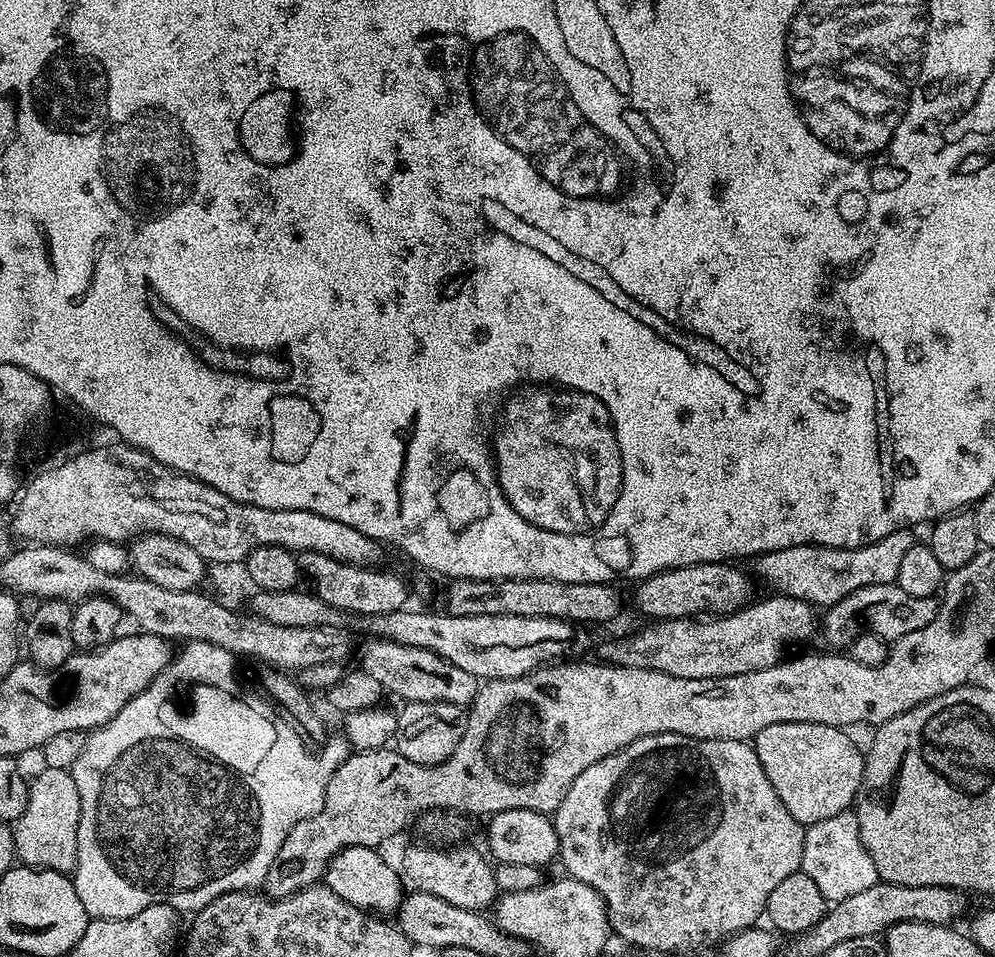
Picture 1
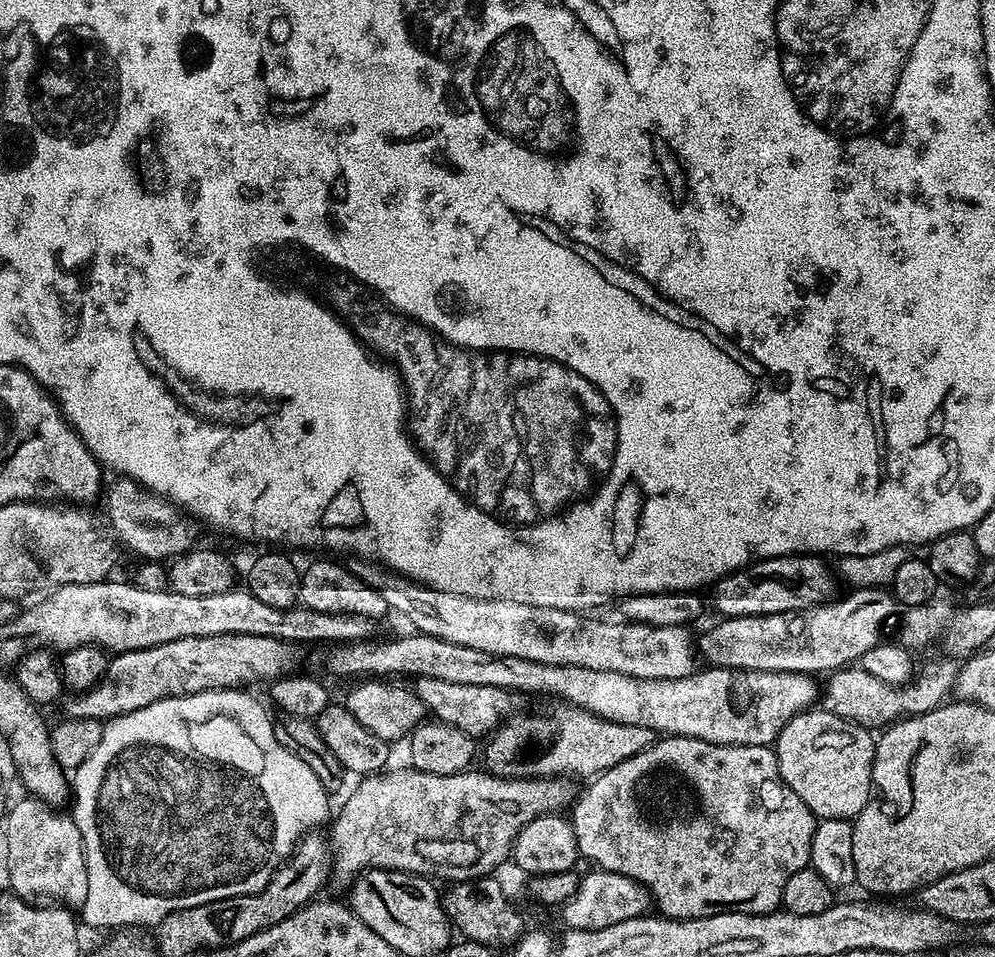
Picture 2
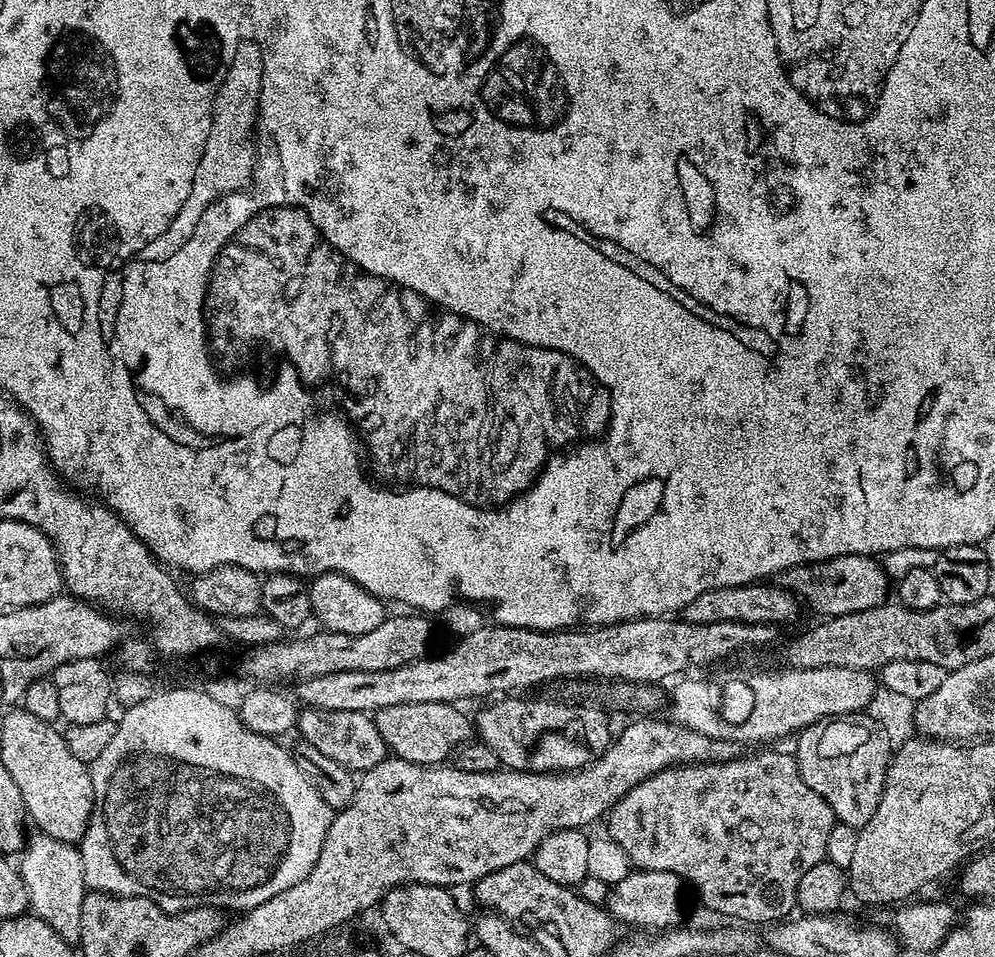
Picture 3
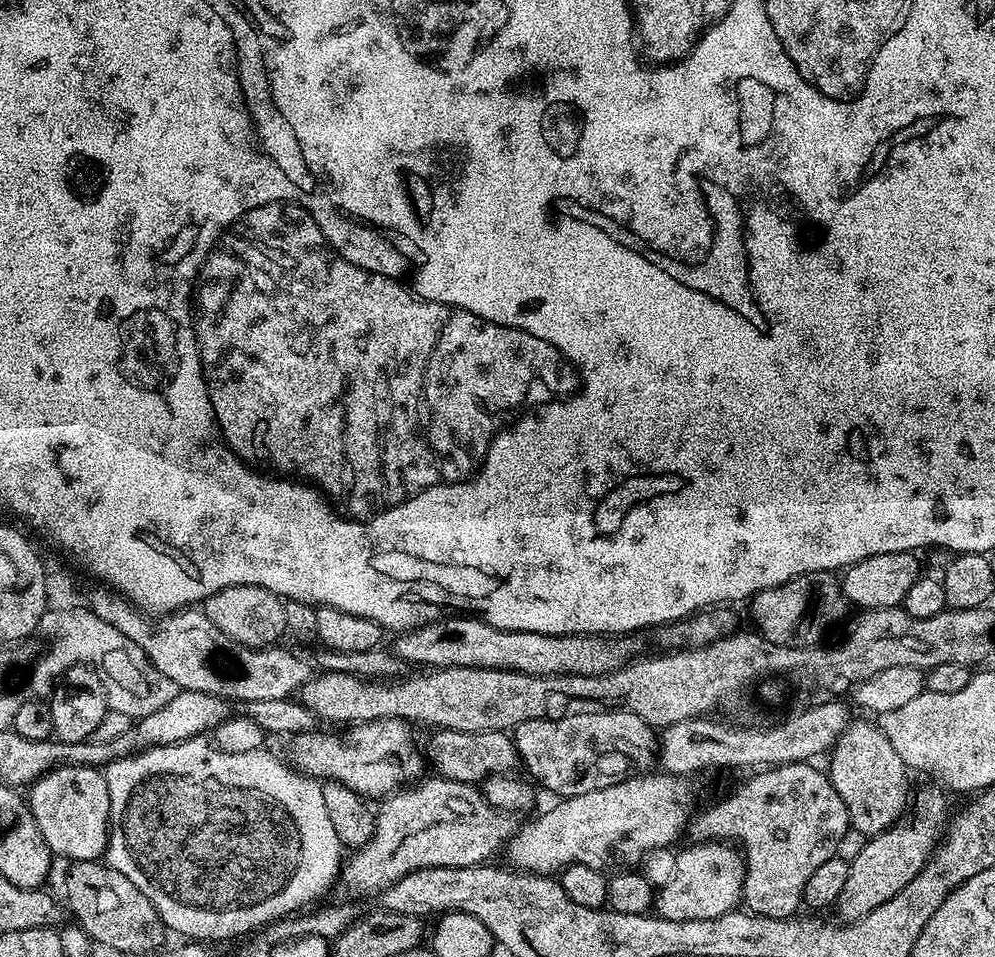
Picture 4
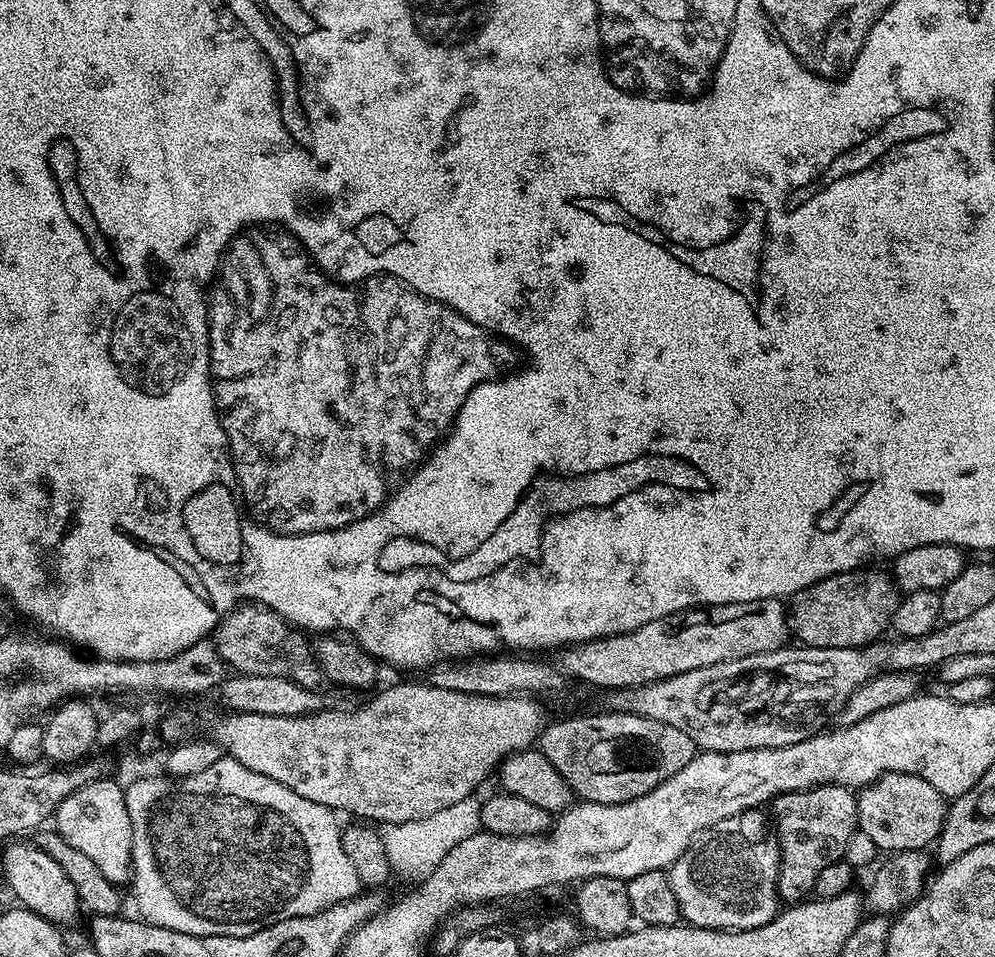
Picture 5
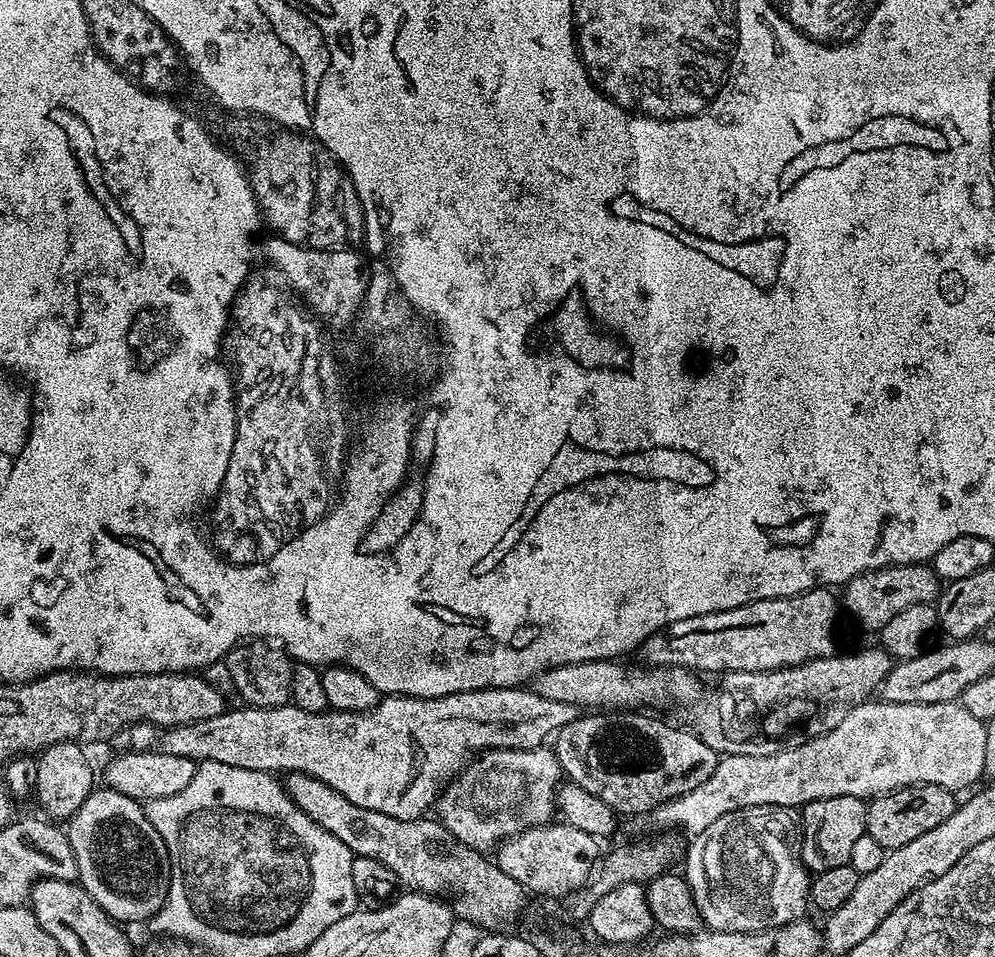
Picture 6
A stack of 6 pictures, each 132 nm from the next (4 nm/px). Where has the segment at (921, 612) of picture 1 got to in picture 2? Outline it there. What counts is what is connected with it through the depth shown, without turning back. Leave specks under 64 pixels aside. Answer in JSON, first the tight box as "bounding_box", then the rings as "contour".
{"bounding_box":[698,588,898,676],"contour":[[[858,588],[847,593],[849,596],[841,595],[839,598],[833,598],[826,604],[819,604],[813,608],[803,608],[797,612],[783,612],[782,614],[766,614],[765,616],[729,616],[721,619],[721,624],[716,624],[713,628],[705,630],[701,636],[698,636],[698,644],[704,652],[709,656],[713,665],[722,668],[739,668],[742,672],[801,672],[804,676],[812,676],[816,672],[824,672],[823,674],[831,674],[839,672],[842,668],[855,665],[862,658],[862,654],[866,654],[866,650],[870,650],[870,646],[881,643],[884,632],[884,623],[891,618],[895,617],[898,612],[898,601],[892,595],[888,588]]]}

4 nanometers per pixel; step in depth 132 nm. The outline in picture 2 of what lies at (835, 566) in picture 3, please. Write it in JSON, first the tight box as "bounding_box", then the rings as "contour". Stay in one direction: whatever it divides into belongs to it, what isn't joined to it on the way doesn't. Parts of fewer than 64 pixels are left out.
{"bounding_box":[711,554,838,618],"contour":[[[816,554],[757,560],[755,564],[748,564],[717,580],[711,589],[712,604],[724,618],[797,612],[803,608],[826,604],[837,595],[836,584],[838,585],[837,577],[833,569],[832,572],[828,569],[827,562],[829,563],[827,559]]]}

